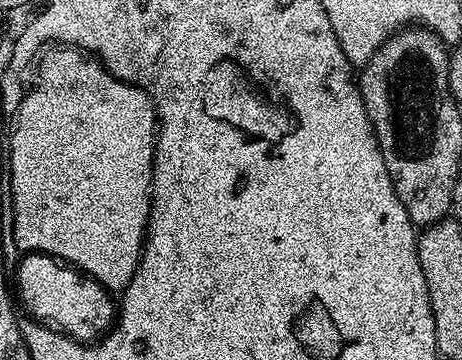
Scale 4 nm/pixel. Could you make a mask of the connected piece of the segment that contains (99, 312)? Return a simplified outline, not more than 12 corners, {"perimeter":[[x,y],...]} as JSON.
{"perimeter":[[26,254],[18,298],[77,341],[112,326],[100,282],[47,254]]}

